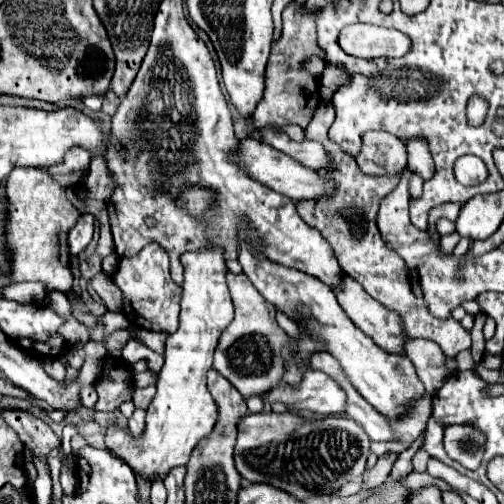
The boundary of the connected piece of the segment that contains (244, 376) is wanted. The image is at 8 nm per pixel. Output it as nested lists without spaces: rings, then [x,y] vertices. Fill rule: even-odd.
[[[228,273],[228,287],[234,301],[236,317],[234,321],[222,331],[216,353],[214,353],[214,369],[222,373],[244,397],[264,397],[270,389],[274,389],[284,373],[280,349],[282,345],[290,343],[290,337],[278,327],[276,323],[276,307],[268,303],[250,283],[250,279],[240,273]]]

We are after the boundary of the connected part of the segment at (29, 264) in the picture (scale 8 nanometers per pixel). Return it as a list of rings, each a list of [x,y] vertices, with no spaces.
[[[12,169],[6,181],[6,245],[10,249],[10,277],[12,283],[20,281],[40,281],[46,285],[46,293],[60,291],[64,295],[72,293],[72,273],[70,273],[70,253],[68,253],[68,231],[78,221],[80,211],[66,197],[64,187],[52,179],[52,175],[42,169]]]

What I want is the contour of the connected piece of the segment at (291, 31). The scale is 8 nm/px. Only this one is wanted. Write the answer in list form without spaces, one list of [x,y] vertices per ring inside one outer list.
[[[290,3],[282,11],[282,35],[272,45],[272,55],[266,67],[266,91],[252,115],[254,129],[264,129],[270,125],[282,127],[282,125],[296,123],[306,131],[314,111],[320,105],[318,79],[312,73],[304,71],[304,63],[314,55],[326,61],[326,53],[324,49],[320,49],[318,39],[316,39],[314,15],[306,11],[306,5]]]

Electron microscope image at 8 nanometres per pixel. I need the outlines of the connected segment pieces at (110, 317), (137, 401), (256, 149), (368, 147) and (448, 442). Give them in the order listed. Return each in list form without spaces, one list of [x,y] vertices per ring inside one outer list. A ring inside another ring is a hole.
[[[106,311],[103,315],[103,324],[106,334],[109,335],[117,329],[128,329],[130,322],[123,313],[114,313]]]
[[[154,385],[144,387],[144,389],[134,389],[134,391],[132,391],[132,403],[134,403],[136,407],[146,409],[146,407],[150,405],[154,393],[156,393],[156,387],[154,387]]]
[[[244,139],[242,141],[242,153],[238,153],[238,161],[242,161],[242,165],[246,165],[246,171],[250,173],[250,177],[254,177],[256,181],[262,181],[264,185],[268,185],[270,189],[290,197],[294,203],[298,201],[308,201],[308,199],[324,199],[324,197],[332,197],[336,191],[336,181],[322,177],[320,173],[304,167],[302,163],[298,163],[296,159],[276,151],[274,147],[260,143],[256,139]]]
[[[386,131],[362,135],[362,149],[356,157],[362,173],[398,175],[406,167],[406,145]]]
[[[454,425],[454,427],[446,427],[444,429],[444,449],[446,449],[448,457],[452,461],[458,461],[466,469],[472,469],[474,471],[474,469],[480,467],[482,457],[484,457],[484,445],[486,445],[486,437],[474,425]]]

